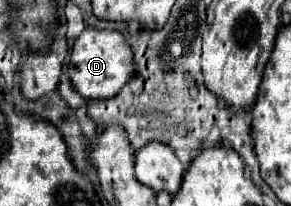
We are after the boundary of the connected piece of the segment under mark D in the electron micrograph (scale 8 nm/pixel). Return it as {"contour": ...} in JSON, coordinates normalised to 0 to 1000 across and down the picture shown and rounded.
{"contour":[[[292,136],[292,155],[258,194],[237,282],[237,388],[251,427],[306,485],[388,476],[457,359],[457,252],[450,223],[409,155]]]}

